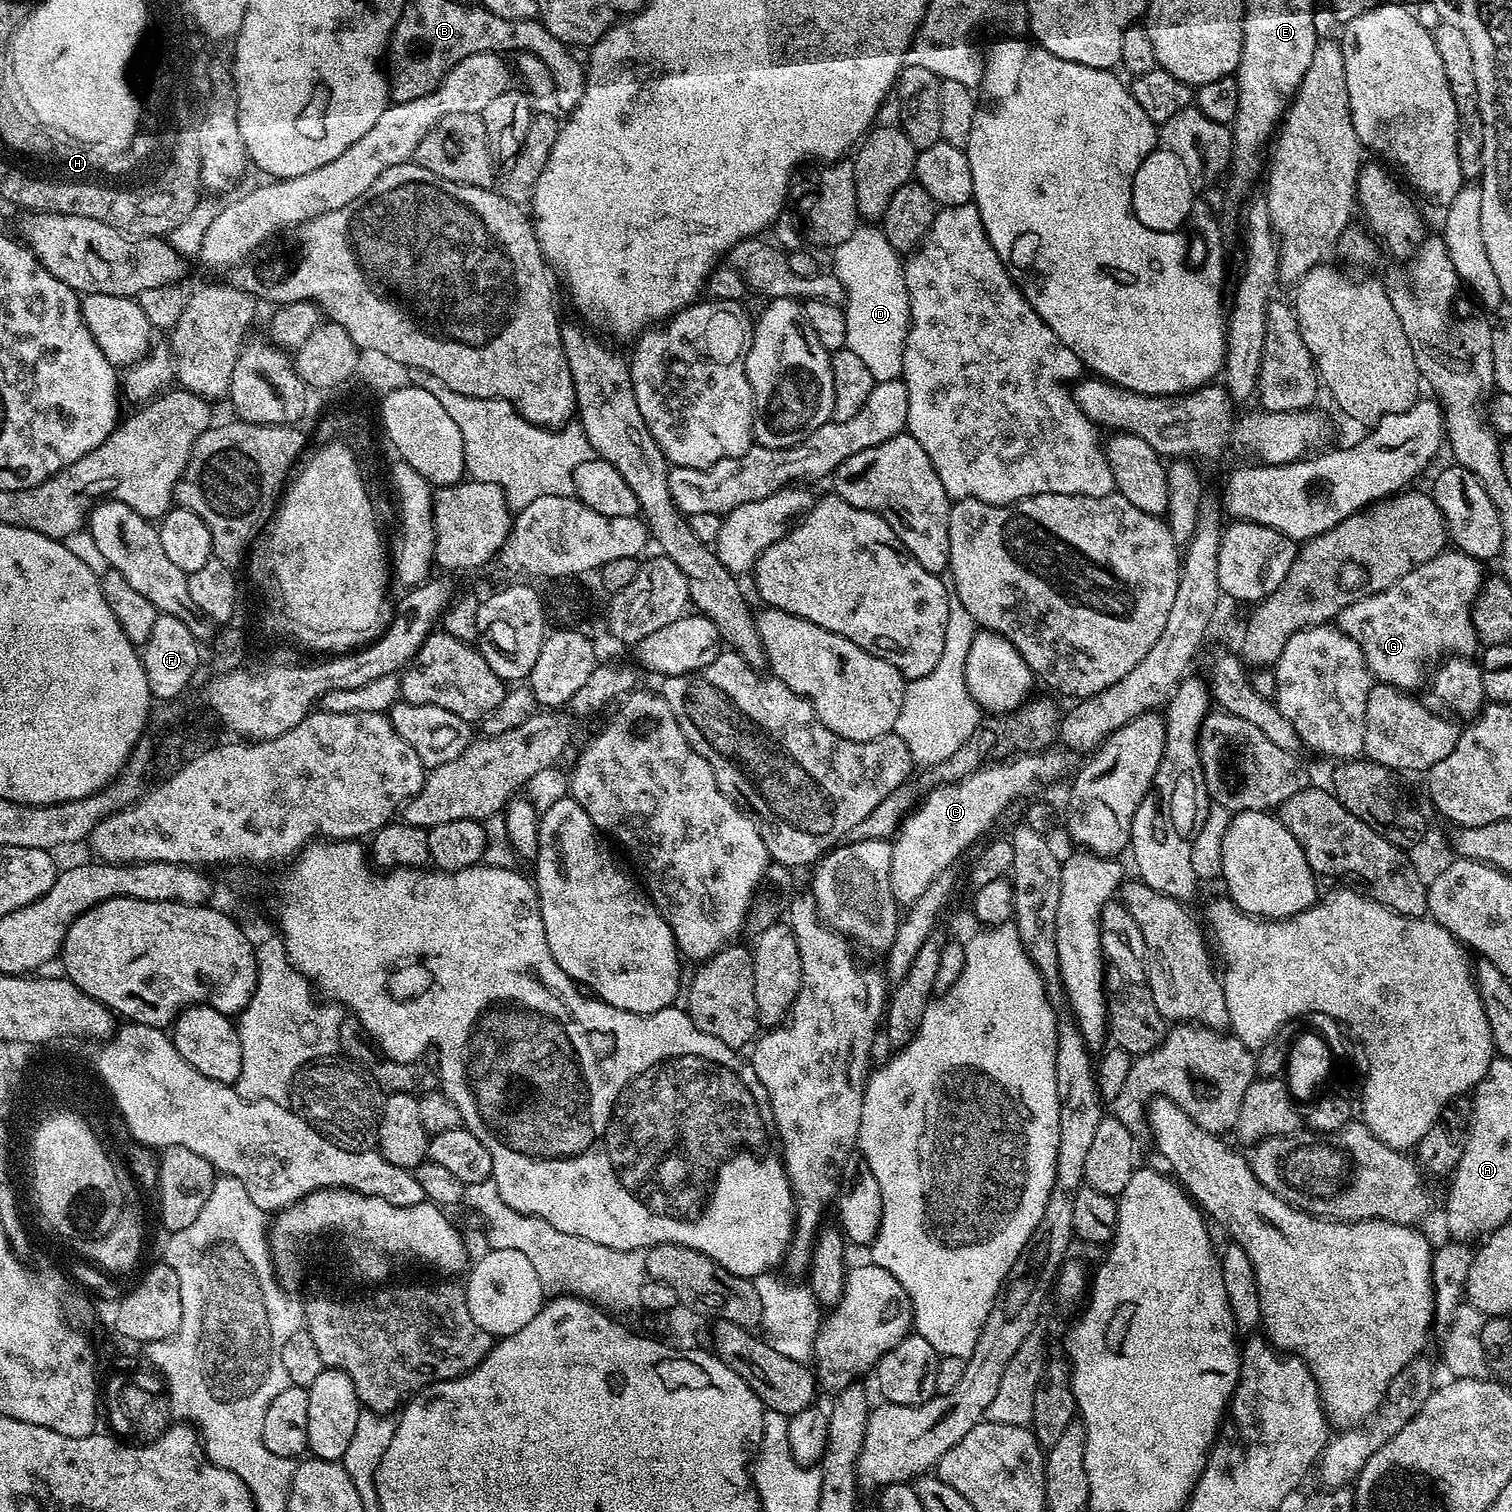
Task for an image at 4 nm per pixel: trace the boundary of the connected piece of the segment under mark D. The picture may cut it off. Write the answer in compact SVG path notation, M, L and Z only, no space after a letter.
M857 226L854 234L837 246L831 256L836 267L834 274L844 287L846 346L858 354L876 381L901 379L904 374L902 354L912 321L901 253L886 242L883 227Z

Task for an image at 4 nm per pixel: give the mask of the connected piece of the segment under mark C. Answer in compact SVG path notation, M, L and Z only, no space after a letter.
M1045 750L1039 754L1021 754L1005 758L999 762L989 763L972 772L966 778L955 780L952 784L935 785L936 789L913 810L905 815L898 825L896 840L891 841L892 857L890 858L890 886L897 905L909 906L926 891L926 886L937 878L940 871L953 867L956 859L1015 802L1019 796L1024 796L1035 784L1051 785L1059 781L1060 776L1068 768L1068 760L1057 750Z

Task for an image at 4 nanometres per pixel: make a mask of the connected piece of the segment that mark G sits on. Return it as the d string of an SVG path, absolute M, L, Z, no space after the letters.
M1439 552L1410 574L1402 574L1394 586L1346 606L1340 611L1338 627L1360 644L1368 669L1379 683L1416 690L1412 688L1423 682L1428 664L1435 665L1449 654L1467 658L1477 655L1472 605L1486 579L1486 572L1480 568L1481 561L1465 552Z

